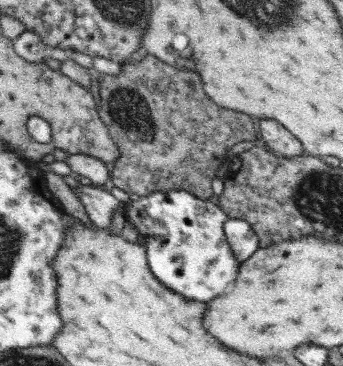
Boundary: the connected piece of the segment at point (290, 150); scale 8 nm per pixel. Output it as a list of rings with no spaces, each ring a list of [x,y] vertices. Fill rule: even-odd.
[[[262,119],[259,121],[262,139],[276,155],[280,157],[296,158],[304,154],[302,141],[290,130],[282,126],[280,121],[274,119]]]

